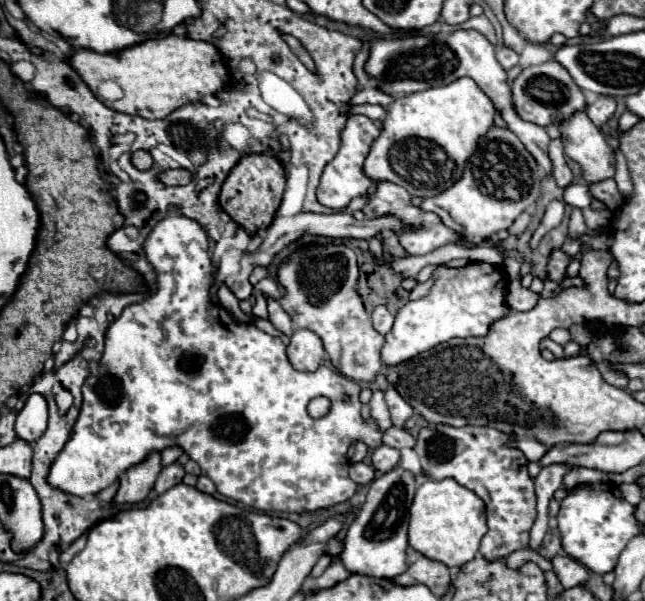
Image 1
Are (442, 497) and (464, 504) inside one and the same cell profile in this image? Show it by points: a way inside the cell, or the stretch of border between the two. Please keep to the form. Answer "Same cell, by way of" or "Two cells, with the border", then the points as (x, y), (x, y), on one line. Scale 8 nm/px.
Same cell, by way of (462, 508)

